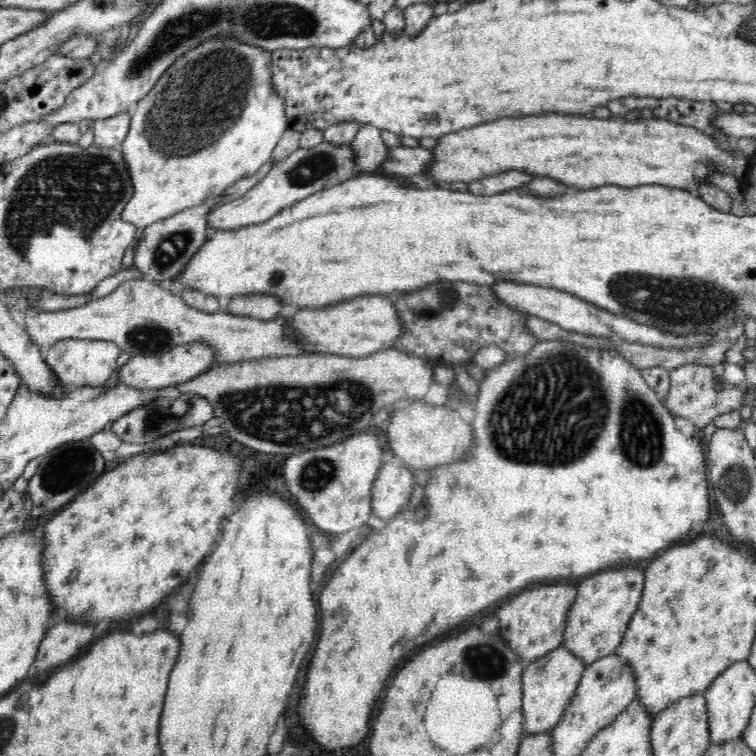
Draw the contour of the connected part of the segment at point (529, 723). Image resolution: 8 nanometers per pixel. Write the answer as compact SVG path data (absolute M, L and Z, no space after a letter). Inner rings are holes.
M562 645L535 661L524 664L521 682L525 734L550 732L558 724L570 700L577 692L585 667L580 657L570 653Z

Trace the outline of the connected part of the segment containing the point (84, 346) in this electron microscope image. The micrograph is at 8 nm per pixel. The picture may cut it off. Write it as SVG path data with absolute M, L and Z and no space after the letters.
M66 338L66 340L60 340L60 342L56 343L43 359L64 388L104 385L110 374L114 372L116 359L122 352L116 344L105 340Z

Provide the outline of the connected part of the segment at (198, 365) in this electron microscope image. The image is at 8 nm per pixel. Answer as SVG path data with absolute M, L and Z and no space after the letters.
M196 341L186 346L176 346L170 352L155 357L132 355L118 372L118 382L140 390L160 390L172 387L193 379L205 373L214 362L215 349L202 341Z

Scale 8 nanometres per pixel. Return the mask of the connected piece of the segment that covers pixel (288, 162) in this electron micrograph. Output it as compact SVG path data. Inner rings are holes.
M322 142L309 150L296 150L284 160L274 164L263 179L259 180L241 198L214 208L208 214L207 228L210 230L208 235L216 230L238 230L250 224L262 224L281 211L301 202L307 196L328 190L358 176L360 171L353 160L352 146L348 143L340 147Z

